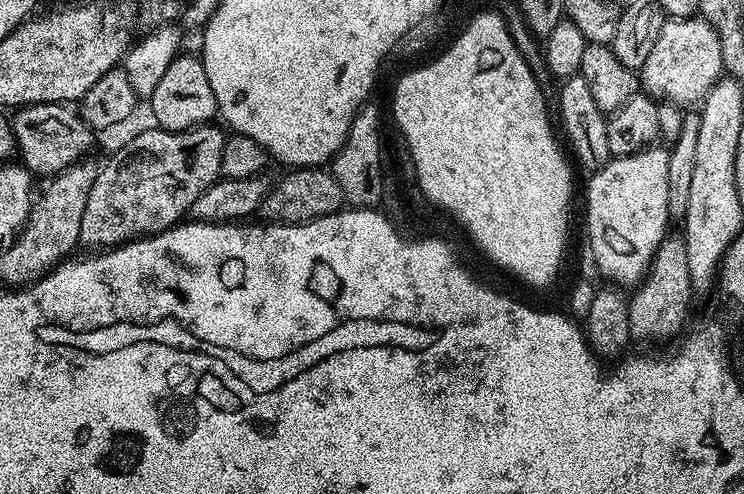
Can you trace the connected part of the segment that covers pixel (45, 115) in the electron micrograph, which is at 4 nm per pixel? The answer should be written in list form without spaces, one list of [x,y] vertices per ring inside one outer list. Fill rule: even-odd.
[[[67,103],[25,104],[17,111],[20,113],[16,117],[11,117],[16,151],[23,167],[27,168],[33,177],[51,178],[91,153],[88,151],[92,148],[93,129],[88,127],[79,111],[72,109],[71,112],[68,108],[71,107]]]

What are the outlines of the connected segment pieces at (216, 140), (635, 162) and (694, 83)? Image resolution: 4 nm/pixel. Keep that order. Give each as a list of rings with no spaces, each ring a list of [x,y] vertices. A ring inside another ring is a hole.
[[[209,122],[181,132],[149,126],[129,144],[122,145],[105,164],[101,163],[94,186],[90,186],[90,198],[86,198],[86,210],[82,213],[80,244],[88,250],[107,250],[129,240],[139,240],[141,236],[156,236],[181,223],[191,213],[200,195],[206,194],[208,187],[221,179],[222,146],[226,136],[214,125]]]
[[[649,146],[638,154],[609,159],[608,163],[589,175],[592,176],[588,180],[590,260],[595,271],[616,286],[639,285],[648,273],[648,263],[669,231],[666,198],[670,187],[670,182],[666,182],[668,148],[656,147]]]
[[[699,15],[688,16],[684,20],[665,19],[662,34],[658,34],[658,42],[650,50],[646,58],[646,66],[638,70],[643,91],[657,101],[669,100],[672,104],[681,106],[696,106],[703,101],[705,94],[710,91],[716,81],[721,79],[724,72],[724,59],[722,58],[722,42],[707,20]]]

